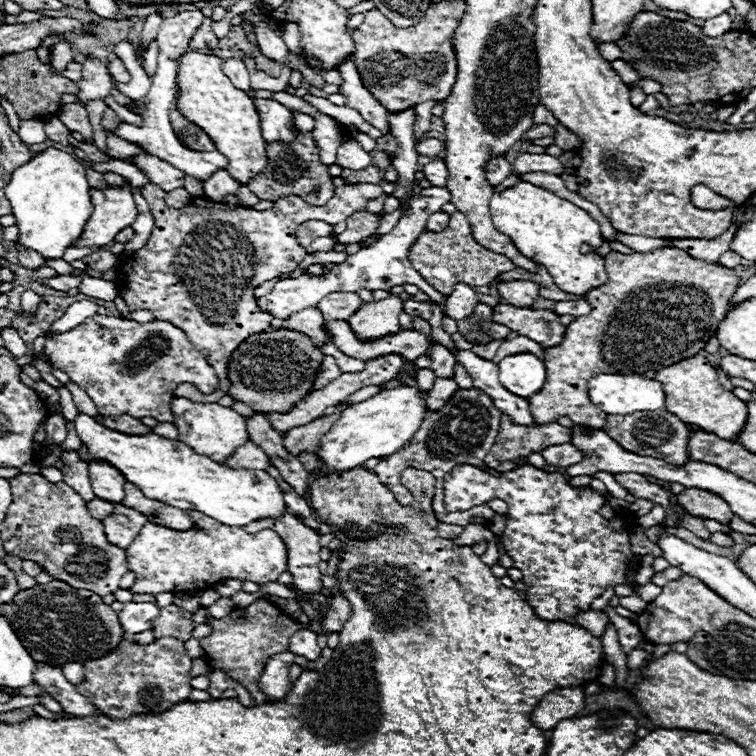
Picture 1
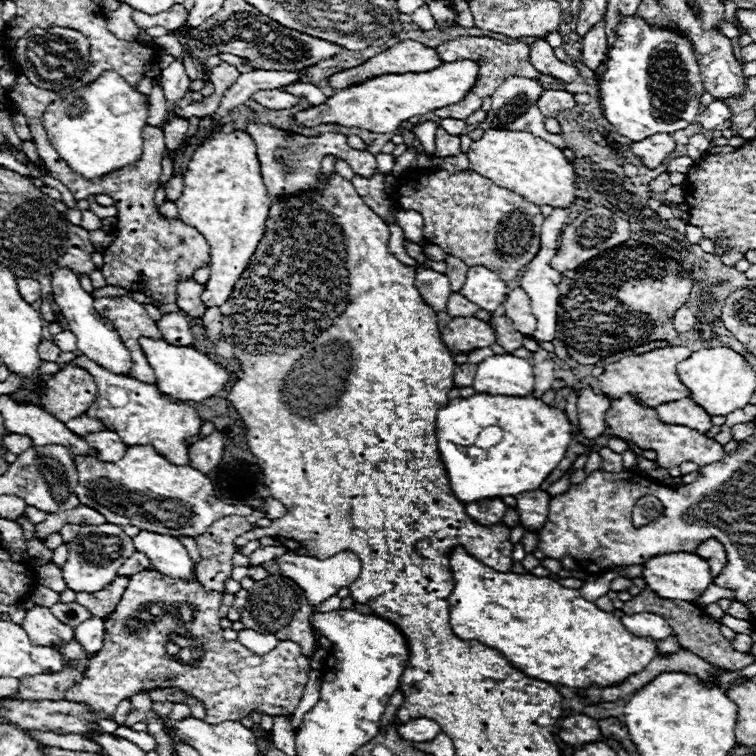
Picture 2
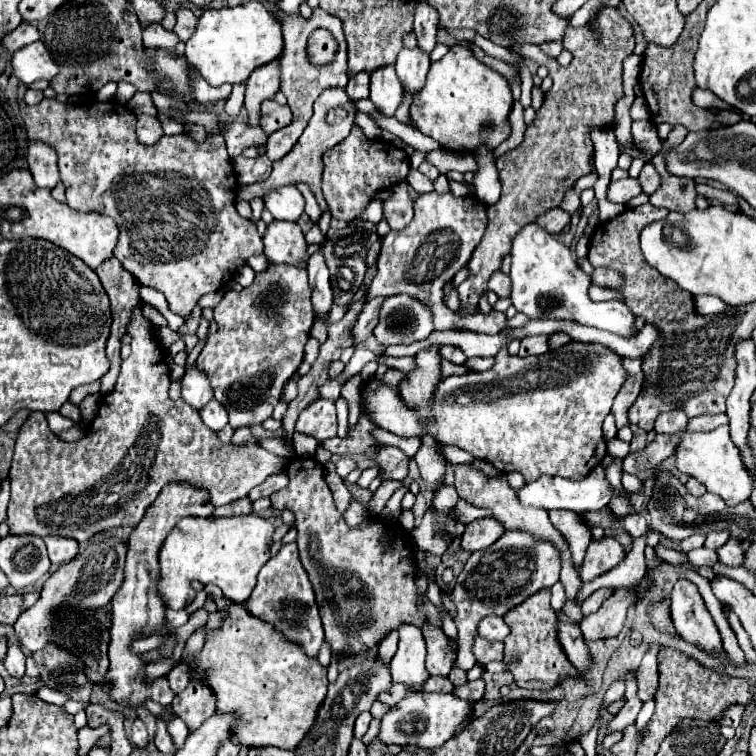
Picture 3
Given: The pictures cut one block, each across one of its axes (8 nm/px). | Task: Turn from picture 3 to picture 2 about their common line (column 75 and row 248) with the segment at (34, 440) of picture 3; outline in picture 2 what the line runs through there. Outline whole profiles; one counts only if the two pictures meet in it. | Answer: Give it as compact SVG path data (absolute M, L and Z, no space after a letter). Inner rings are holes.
M410 170L408 174L398 178L396 188L396 202L404 210L416 210L424 216L424 236L428 244L438 244L446 254L460 258L466 266L486 266L502 276L502 280L510 282L516 278L516 274L536 256L540 250L540 226L544 222L544 216L540 212L540 206L530 204L528 200L522 200L522 196L496 186L492 180L476 174L450 174L446 170L434 172L434 170Z

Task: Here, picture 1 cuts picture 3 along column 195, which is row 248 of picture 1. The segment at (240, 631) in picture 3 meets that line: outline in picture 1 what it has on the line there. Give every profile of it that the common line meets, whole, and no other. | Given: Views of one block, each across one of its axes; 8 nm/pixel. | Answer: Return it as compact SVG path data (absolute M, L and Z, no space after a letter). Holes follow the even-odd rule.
M656 248L642 254L620 254L612 250L604 264L608 282L584 296L592 308L590 314L582 318L578 316L574 322L570 322L566 326L564 340L546 350L546 384L542 386L542 392L536 392L528 398L530 412L538 424L548 424L560 416L568 416L576 424L602 428L606 414L598 408L590 408L588 380L600 372L644 374L646 370L660 370L684 358L696 356L706 346L710 336L716 334L720 320L730 310L730 298L740 286L740 278L734 274L734 270L696 260L680 248Z

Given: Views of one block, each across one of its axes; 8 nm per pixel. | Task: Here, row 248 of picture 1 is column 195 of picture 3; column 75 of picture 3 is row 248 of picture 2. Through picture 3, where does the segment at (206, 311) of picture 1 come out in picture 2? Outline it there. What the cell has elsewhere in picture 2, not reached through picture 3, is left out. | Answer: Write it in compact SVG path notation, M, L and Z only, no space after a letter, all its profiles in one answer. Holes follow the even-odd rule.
M18 72L16 82L12 86L12 92L6 92L6 100L10 102L10 108L22 112L28 120L28 128L32 132L32 142L36 144L38 154L44 158L50 174L60 180L76 200L94 196L94 194L106 194L110 196L118 208L118 238L104 248L102 274L110 286L120 288L132 288L134 284L144 284L144 294L152 300L158 300L162 304L176 302L176 286L178 276L188 278L194 274L196 268L210 262L210 248L200 232L196 232L192 226L180 222L180 220L166 220L158 216L158 208L154 206L154 192L160 188L158 180L162 174L162 158L168 152L164 144L164 132L156 126L146 126L142 130L144 138L144 152L142 158L128 168L114 170L108 176L100 176L94 180L78 176L74 170L68 168L68 164L58 156L54 146L50 144L44 126L42 126L42 114L48 104L56 102L60 98L58 92L38 88L30 84L30 80Z

